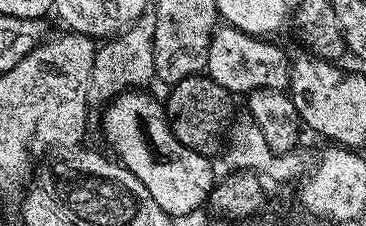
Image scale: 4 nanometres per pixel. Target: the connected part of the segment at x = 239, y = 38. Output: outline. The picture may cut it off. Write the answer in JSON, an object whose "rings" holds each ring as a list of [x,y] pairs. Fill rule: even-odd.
{"rings":[[[222,25],[210,37],[210,48],[206,58],[205,74],[216,85],[231,93],[249,93],[256,89],[283,90],[290,82],[291,60],[274,44],[265,38],[249,35],[240,29]]]}

